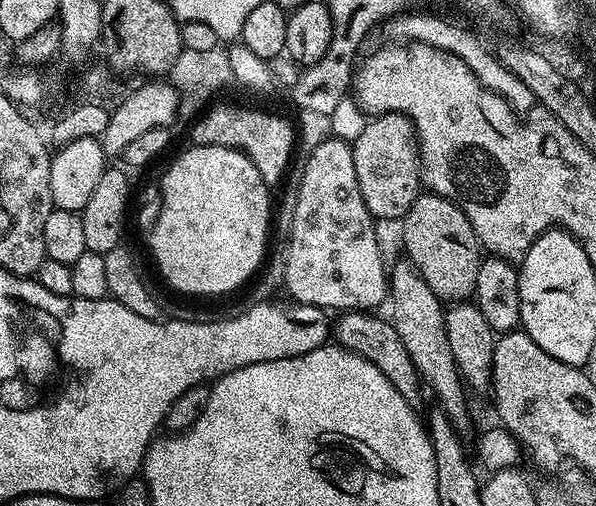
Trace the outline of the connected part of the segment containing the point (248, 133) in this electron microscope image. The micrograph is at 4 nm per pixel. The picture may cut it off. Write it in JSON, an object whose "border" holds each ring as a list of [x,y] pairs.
{"border":[[[221,102],[213,106],[189,130],[189,142],[194,146],[226,146],[232,150],[242,150],[259,168],[259,176],[271,188],[285,174],[289,166],[289,157],[295,144],[295,126],[281,114],[272,114],[269,110],[260,110],[257,106],[236,106],[233,102]]]}

